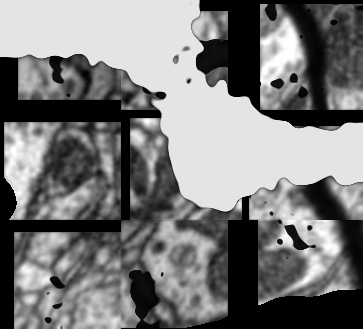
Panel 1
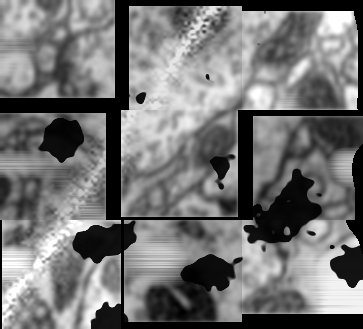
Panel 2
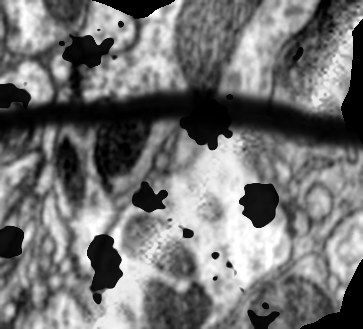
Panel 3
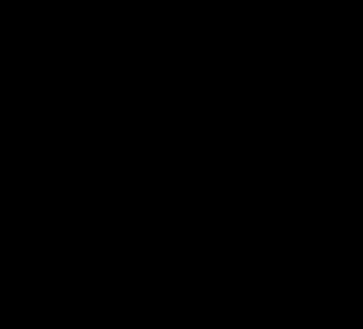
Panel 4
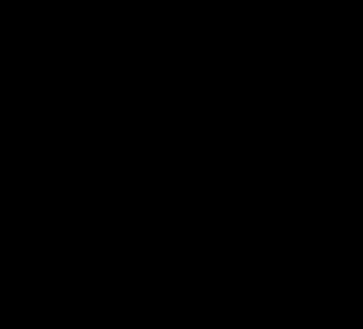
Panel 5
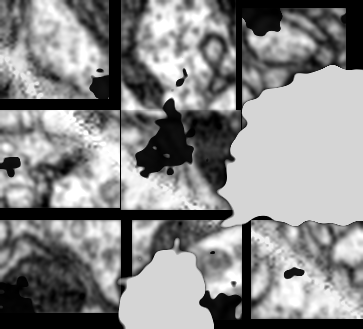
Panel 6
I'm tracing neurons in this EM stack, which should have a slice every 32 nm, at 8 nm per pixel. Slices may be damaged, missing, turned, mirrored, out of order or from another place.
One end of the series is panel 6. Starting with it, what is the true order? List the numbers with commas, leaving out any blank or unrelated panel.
6, 1, 3, 2

